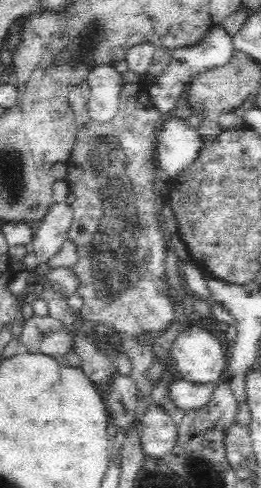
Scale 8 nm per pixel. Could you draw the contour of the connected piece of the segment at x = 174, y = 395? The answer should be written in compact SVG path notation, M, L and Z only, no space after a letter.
M182 378L168 382L167 388L167 396L174 408L184 413L201 408L212 393L212 385L197 385Z

